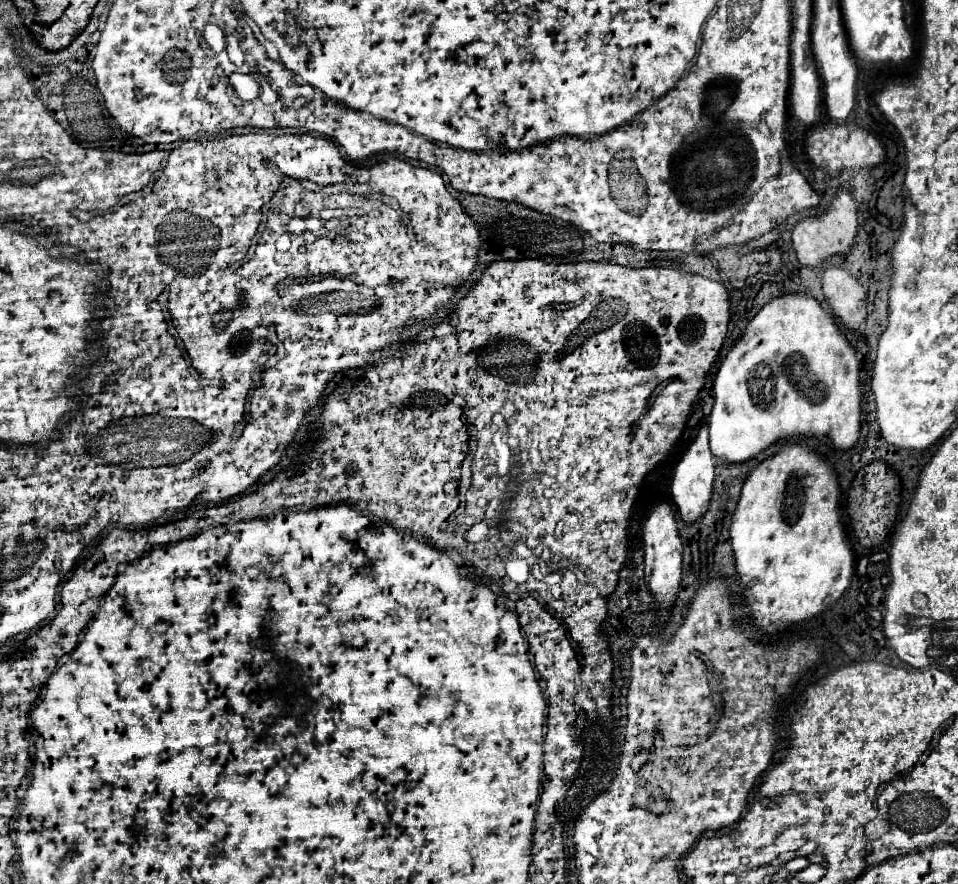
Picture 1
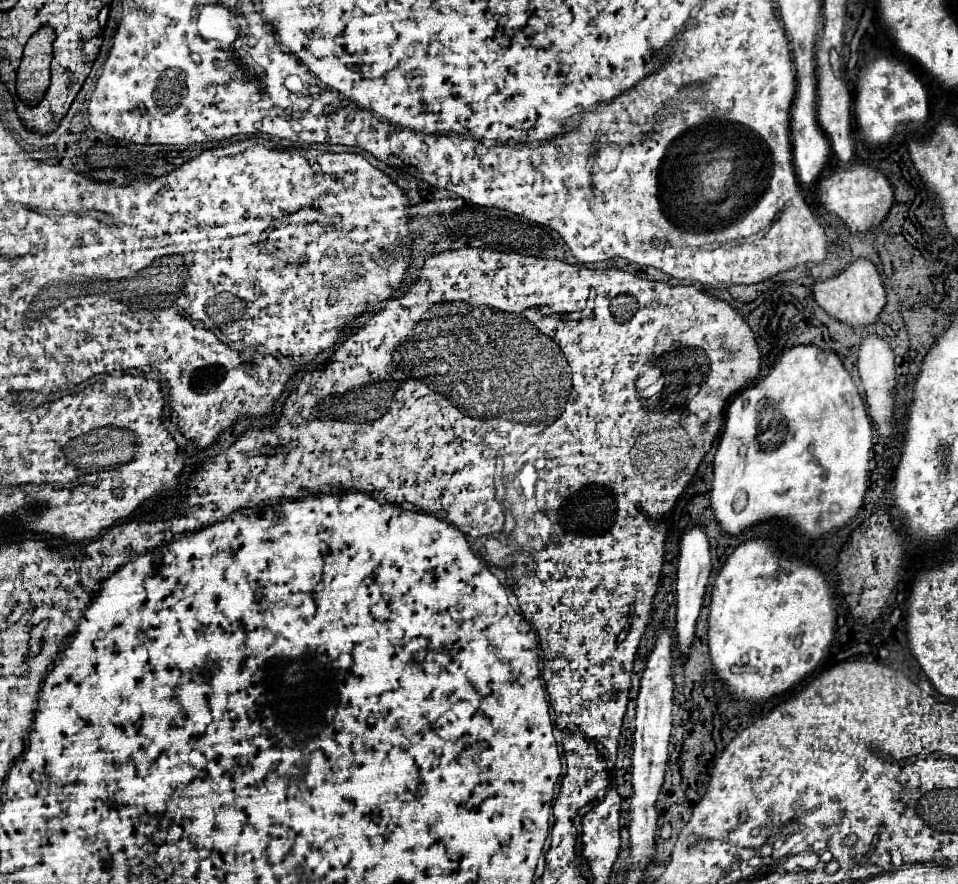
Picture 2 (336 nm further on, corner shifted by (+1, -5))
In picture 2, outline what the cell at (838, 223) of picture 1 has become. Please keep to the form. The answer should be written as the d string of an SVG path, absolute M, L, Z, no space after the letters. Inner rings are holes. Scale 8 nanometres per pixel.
M856 257L852 259L846 269L842 269L840 273L836 273L830 279L824 281L816 281L812 285L812 293L816 303L834 319L846 321L852 327L860 327L860 325L868 325L872 321L878 319L878 313L882 311L882 307L886 305L886 293L882 287L882 279L878 275L878 269L874 267L874 263L870 263L864 257Z

